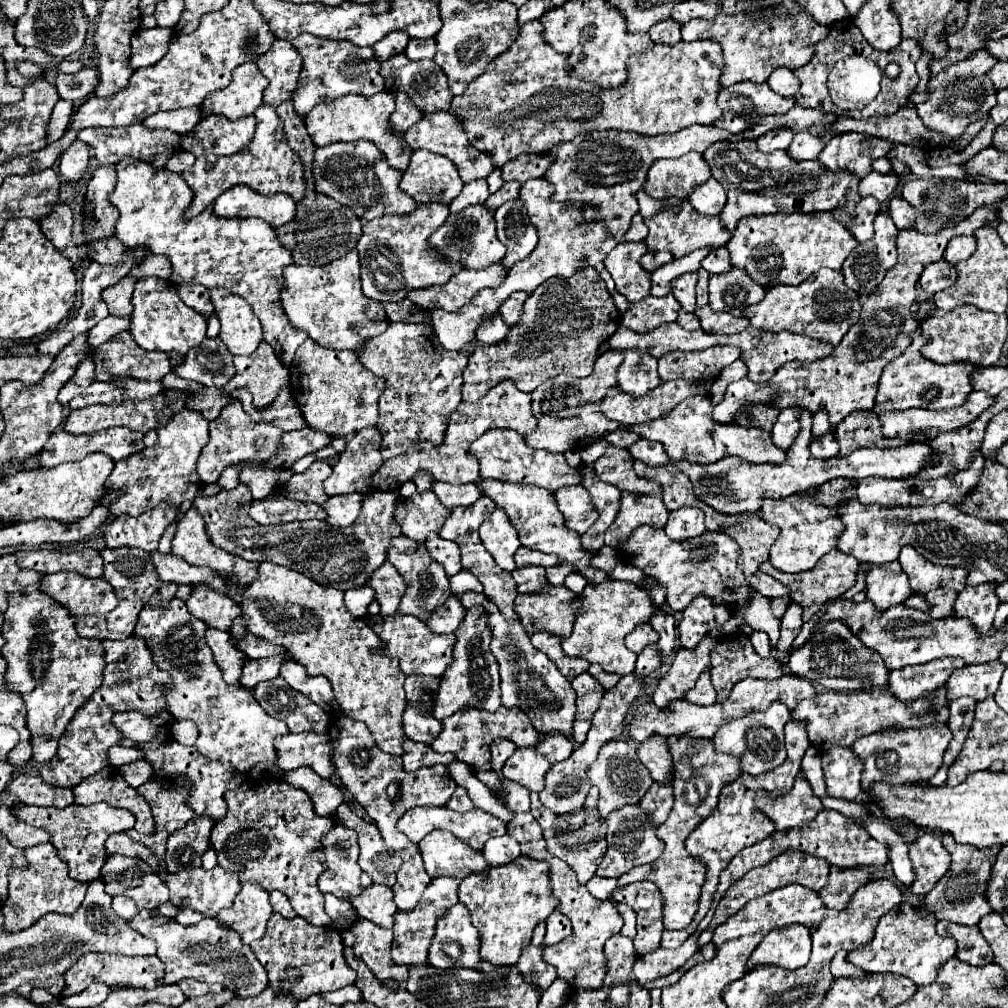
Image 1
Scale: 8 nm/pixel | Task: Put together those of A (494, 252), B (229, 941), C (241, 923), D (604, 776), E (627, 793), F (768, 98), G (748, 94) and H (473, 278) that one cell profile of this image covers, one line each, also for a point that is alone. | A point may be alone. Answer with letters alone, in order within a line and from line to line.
A
B
C
D E
F G
H

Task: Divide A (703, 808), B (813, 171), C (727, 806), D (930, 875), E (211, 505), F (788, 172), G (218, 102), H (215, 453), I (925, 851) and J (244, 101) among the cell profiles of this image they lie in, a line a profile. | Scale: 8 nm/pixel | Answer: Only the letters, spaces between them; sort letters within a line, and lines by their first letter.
A
B F
C
D I
E
G J
H

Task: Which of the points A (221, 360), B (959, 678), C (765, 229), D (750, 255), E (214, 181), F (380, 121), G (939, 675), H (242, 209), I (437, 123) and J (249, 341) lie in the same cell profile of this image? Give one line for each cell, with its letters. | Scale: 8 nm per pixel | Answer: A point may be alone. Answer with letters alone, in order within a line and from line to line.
A
B
C D
E
F
G
H
I
J

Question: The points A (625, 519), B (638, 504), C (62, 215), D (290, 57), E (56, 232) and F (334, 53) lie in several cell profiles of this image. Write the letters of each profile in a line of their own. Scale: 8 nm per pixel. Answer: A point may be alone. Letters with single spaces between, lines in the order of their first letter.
A B
C E
D
F

